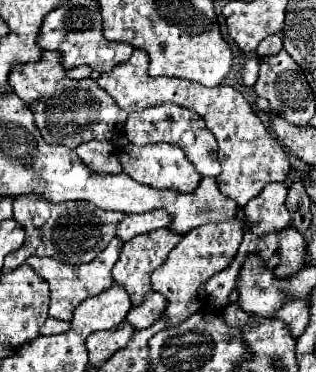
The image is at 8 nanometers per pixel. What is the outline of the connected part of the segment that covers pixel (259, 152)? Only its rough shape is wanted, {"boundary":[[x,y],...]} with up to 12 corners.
{"boundary":[[149,56],[97,84],[121,110],[173,102],[219,142],[219,190],[243,208],[289,158],[243,94],[151,78]]}

